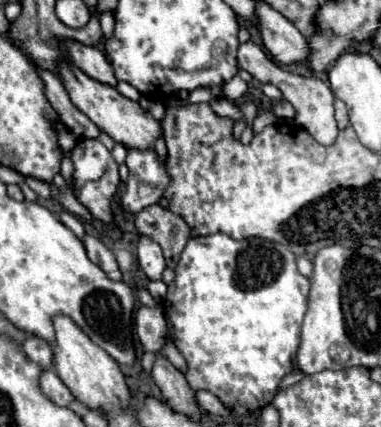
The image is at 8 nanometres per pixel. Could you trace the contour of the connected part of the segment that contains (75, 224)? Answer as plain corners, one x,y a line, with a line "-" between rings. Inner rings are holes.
63,210
63,212
59,214
59,220
61,220
69,230
73,230
75,234
83,234
83,232
85,232
85,228
83,228
81,220
79,220
77,216
73,216
71,212
67,212
67,210

